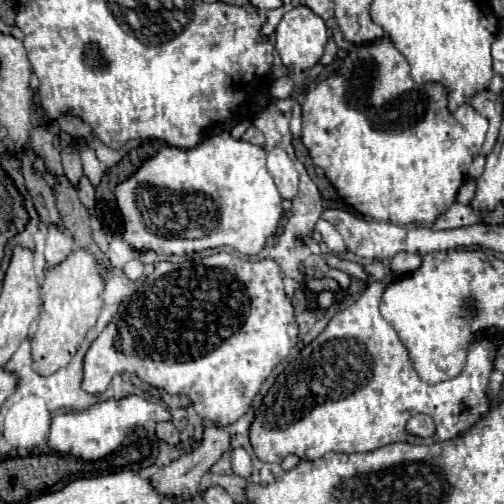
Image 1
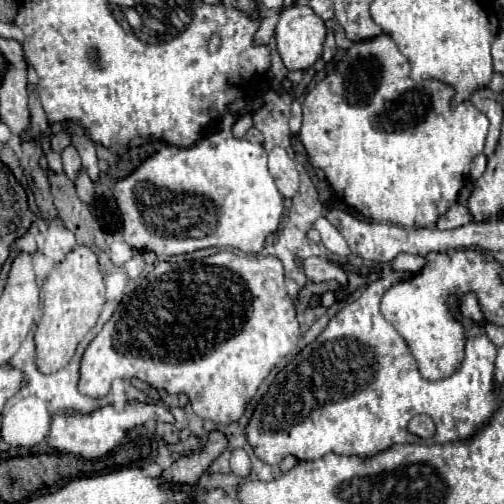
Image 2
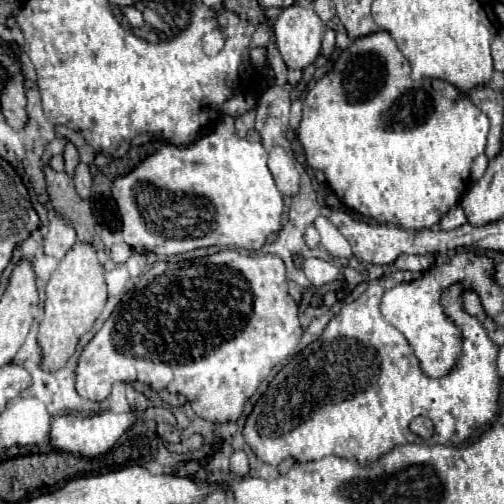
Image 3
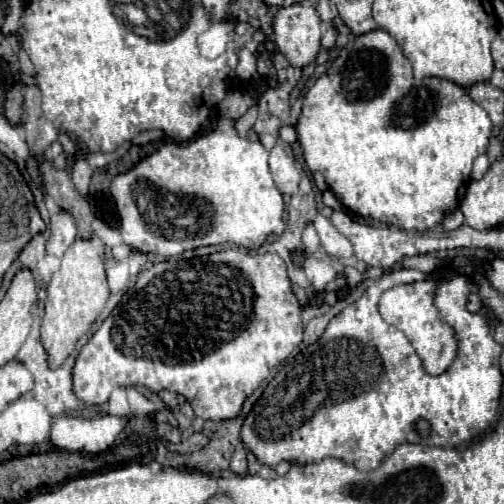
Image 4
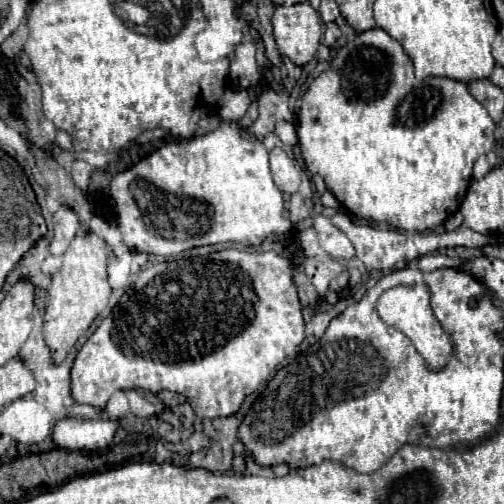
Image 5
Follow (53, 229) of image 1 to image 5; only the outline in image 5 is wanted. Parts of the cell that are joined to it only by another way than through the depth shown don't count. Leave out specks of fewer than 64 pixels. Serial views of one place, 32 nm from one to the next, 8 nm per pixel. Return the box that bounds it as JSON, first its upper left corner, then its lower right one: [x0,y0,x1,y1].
[50,204,80,256]

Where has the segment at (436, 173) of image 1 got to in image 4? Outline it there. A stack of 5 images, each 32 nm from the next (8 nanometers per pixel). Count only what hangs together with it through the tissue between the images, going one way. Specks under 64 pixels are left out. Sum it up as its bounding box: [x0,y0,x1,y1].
[296,30,492,232]

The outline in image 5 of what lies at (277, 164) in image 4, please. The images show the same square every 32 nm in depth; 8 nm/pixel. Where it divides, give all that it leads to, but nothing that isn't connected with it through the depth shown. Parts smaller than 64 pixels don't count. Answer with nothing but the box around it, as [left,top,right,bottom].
[270,148,302,194]

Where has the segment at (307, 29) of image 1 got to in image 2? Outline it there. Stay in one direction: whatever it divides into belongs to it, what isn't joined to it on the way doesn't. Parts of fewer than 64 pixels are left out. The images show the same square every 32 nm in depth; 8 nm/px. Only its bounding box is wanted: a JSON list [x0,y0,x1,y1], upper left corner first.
[276,4,326,70]

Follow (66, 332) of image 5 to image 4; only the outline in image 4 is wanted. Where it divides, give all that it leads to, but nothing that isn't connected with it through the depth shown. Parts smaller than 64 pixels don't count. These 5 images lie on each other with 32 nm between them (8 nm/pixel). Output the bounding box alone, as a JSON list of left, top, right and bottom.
[42,236,110,368]

